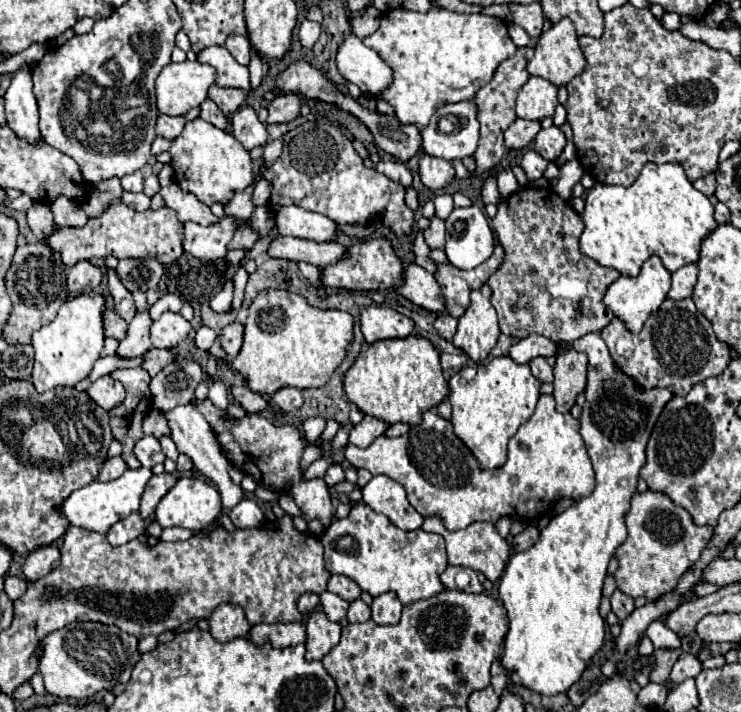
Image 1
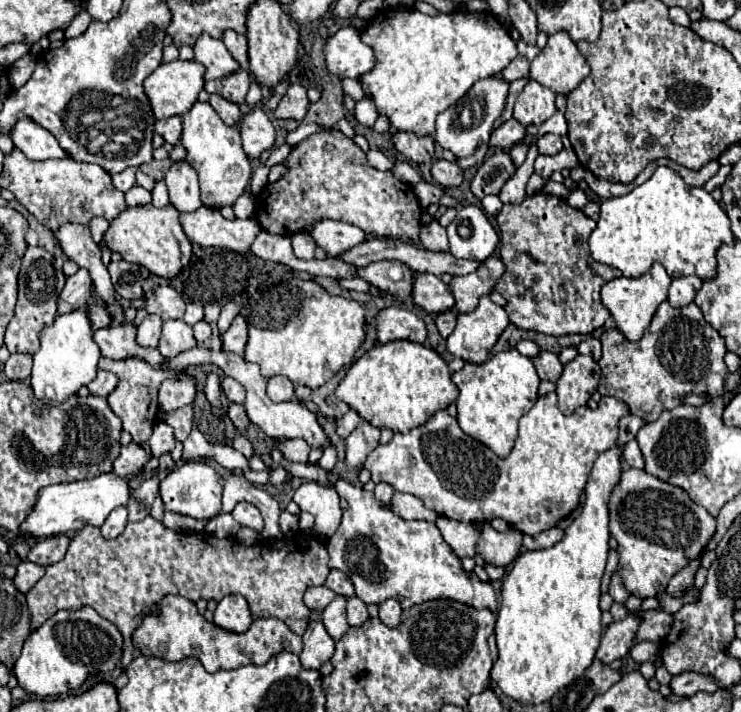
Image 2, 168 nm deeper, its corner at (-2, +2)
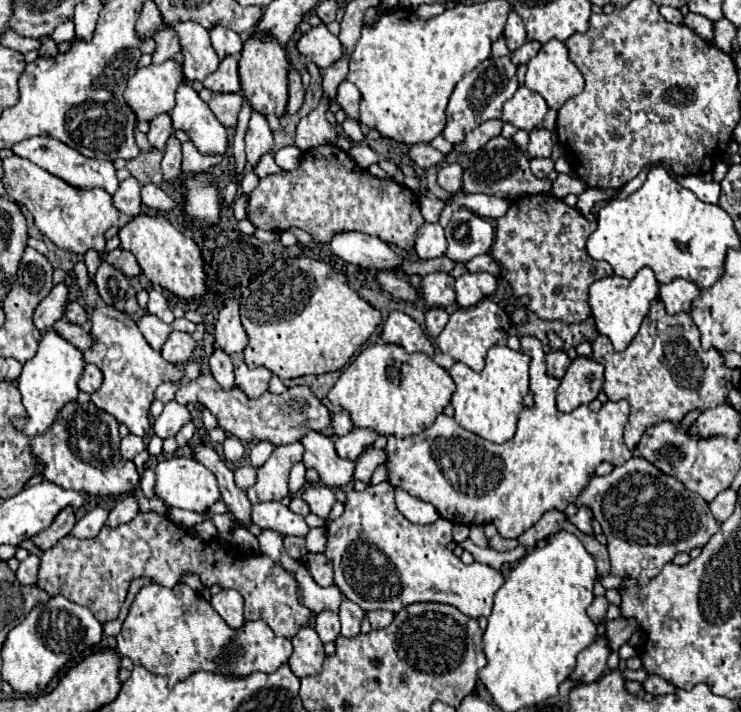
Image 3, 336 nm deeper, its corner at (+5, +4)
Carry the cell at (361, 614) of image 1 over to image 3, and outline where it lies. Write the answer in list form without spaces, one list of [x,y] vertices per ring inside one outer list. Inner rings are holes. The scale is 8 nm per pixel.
[[[344,598],[340,604],[340,622],[342,622],[342,634],[344,636],[356,636],[360,632],[360,622],[364,618],[364,612],[358,604]]]

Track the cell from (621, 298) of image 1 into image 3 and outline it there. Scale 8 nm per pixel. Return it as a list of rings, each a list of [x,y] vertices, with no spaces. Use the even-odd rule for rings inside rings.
[[[642,268],[632,280],[620,276],[608,276],[596,280],[590,286],[590,308],[592,308],[592,318],[596,320],[596,328],[600,334],[612,340],[616,350],[624,350],[634,340],[644,316],[648,314],[650,302],[658,298],[658,288],[660,284],[650,268]]]

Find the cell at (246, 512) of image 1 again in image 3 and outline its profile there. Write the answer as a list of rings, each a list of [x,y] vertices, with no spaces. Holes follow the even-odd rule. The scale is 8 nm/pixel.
[[[280,502],[252,504],[252,522],[260,528],[278,530],[282,536],[305,537],[308,534],[308,526],[304,518],[290,512]]]

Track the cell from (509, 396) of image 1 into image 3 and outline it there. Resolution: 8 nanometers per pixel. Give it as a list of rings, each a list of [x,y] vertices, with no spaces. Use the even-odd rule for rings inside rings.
[[[492,346],[486,356],[486,364],[480,372],[470,370],[462,362],[454,362],[454,366],[448,370],[456,392],[452,396],[454,406],[454,420],[468,432],[474,432],[476,436],[504,444],[510,440],[516,432],[516,418],[520,410],[524,408],[524,396],[528,394],[530,376],[528,376],[528,356],[522,352],[514,352],[508,346]]]

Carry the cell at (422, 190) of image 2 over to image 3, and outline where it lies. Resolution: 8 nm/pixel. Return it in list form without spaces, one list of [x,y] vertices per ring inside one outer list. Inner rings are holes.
[[[504,136],[492,138],[484,148],[478,150],[476,160],[464,172],[464,184],[462,184],[462,192],[468,192],[468,194],[484,192],[484,194],[492,194],[498,198],[550,194],[550,190],[552,190],[552,182],[548,178],[542,178],[542,180],[536,178],[528,168],[528,158],[524,158],[524,154],[518,150],[518,146]]]

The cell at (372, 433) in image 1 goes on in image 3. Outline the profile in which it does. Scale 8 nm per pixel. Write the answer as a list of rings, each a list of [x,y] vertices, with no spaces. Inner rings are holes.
[[[354,426],[350,430],[350,434],[346,434],[342,438],[334,438],[334,446],[336,446],[338,456],[348,458],[348,460],[356,460],[366,450],[366,446],[370,446],[376,438],[378,438],[378,434],[374,430]]]

